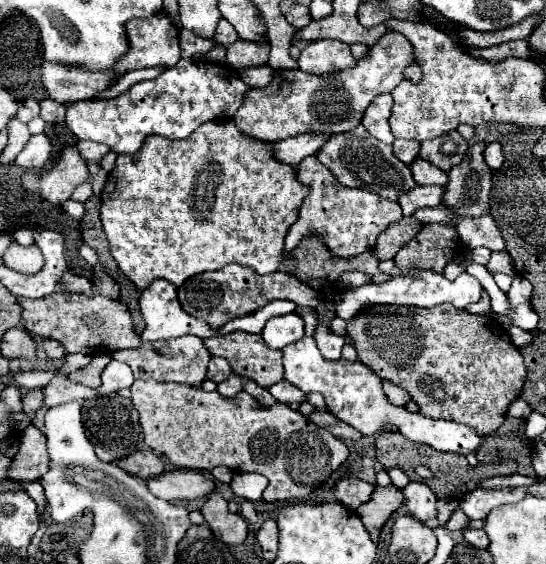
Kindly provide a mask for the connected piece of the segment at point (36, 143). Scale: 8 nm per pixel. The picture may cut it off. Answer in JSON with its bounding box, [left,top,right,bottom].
[16,133,52,171]

